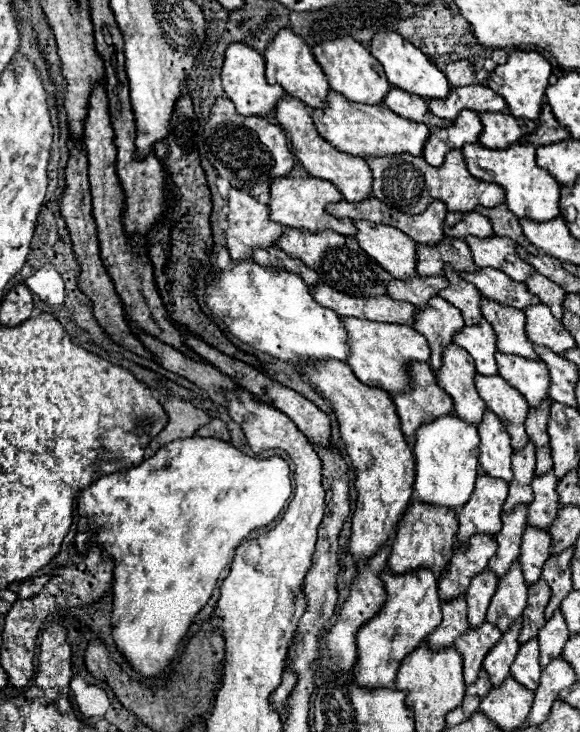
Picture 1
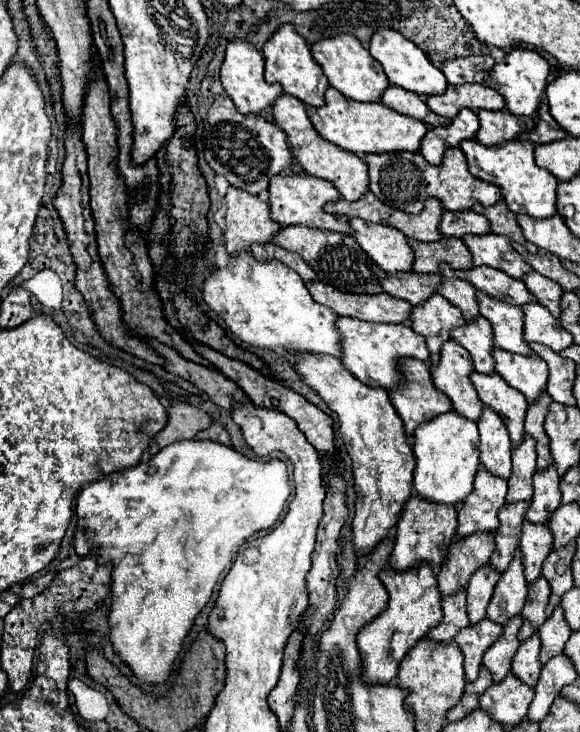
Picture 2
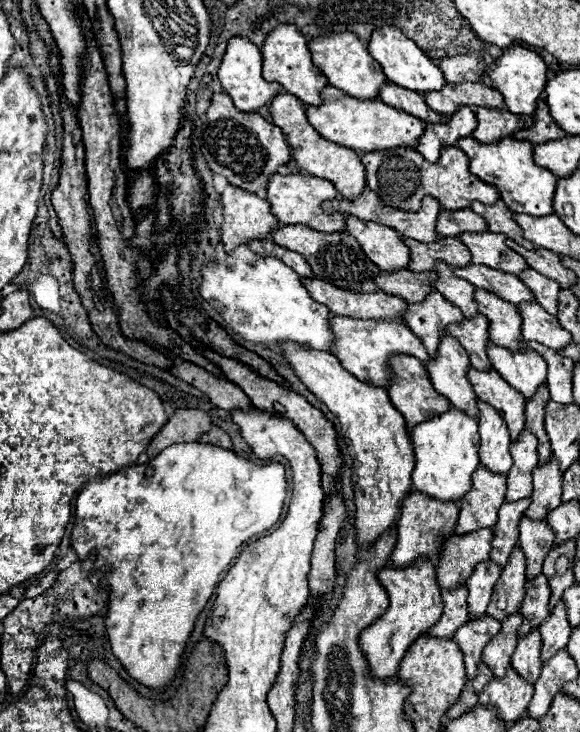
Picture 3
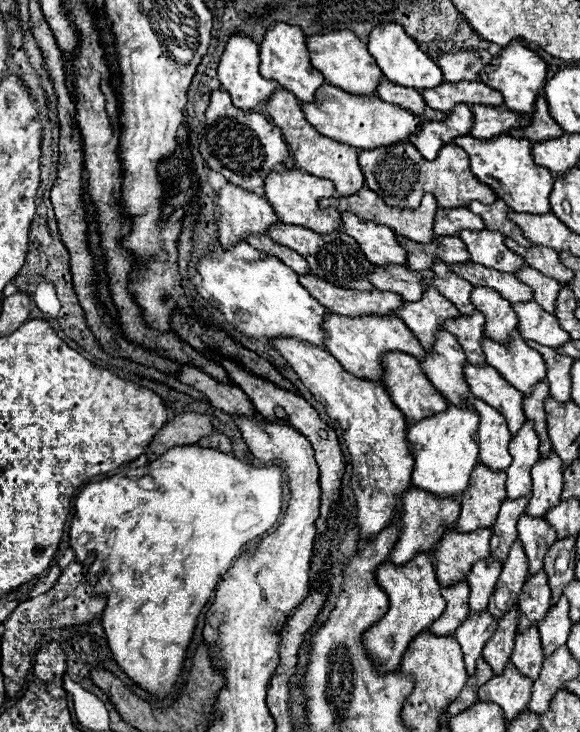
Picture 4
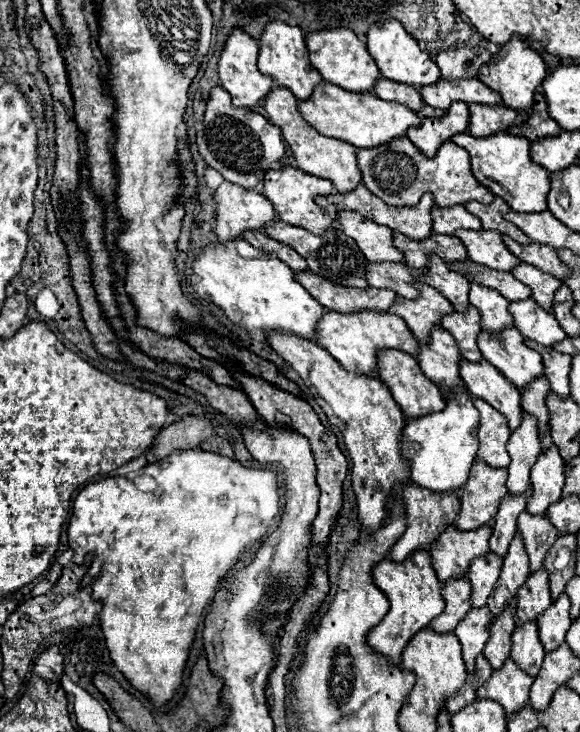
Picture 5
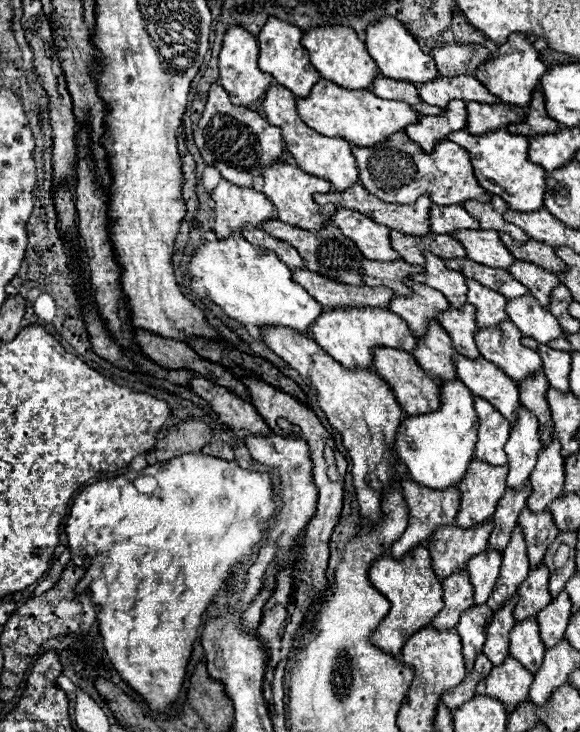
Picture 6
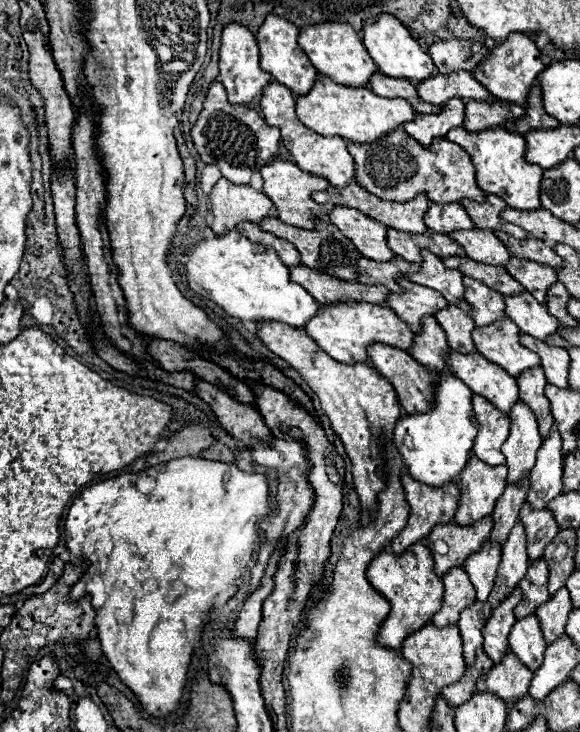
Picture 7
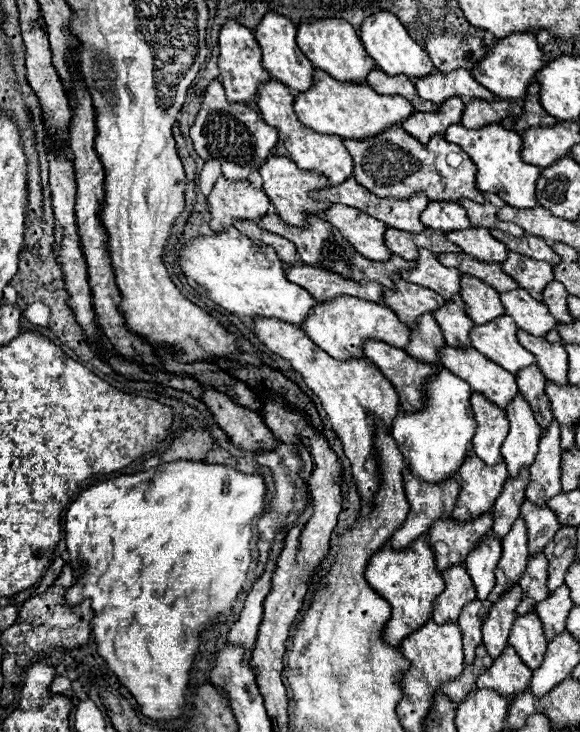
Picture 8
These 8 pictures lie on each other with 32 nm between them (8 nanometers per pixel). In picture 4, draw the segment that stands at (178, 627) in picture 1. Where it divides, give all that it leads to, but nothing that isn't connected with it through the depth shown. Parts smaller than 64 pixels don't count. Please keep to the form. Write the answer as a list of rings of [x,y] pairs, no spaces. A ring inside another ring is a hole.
[[[198,444],[174,446],[142,468],[146,470],[128,470],[122,476],[116,474],[84,486],[74,504],[70,546],[76,552],[76,560],[86,560],[92,552],[94,564],[102,564],[96,592],[106,594],[108,600],[102,612],[102,626],[114,660],[140,688],[162,700],[172,692],[180,676],[196,620],[222,574],[242,554],[244,544],[276,524],[282,510],[284,480],[280,466],[256,468],[232,454]],[[142,476],[152,476],[156,488],[142,490],[138,486]]]

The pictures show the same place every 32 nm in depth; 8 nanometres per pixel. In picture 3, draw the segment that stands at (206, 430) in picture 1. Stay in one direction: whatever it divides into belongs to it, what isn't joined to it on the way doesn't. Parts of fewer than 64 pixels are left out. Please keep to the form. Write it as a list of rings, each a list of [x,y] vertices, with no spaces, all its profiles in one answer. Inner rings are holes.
[[[212,426],[206,434],[202,434],[198,438],[200,442],[210,442],[210,444],[216,444],[216,446],[222,446],[226,450],[232,448],[232,442],[230,442],[230,436],[220,428],[220,426]]]

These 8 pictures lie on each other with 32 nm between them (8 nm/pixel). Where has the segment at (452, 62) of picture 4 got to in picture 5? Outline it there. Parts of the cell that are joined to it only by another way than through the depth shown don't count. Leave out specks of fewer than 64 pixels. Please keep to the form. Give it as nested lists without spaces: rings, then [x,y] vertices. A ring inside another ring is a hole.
[[[452,48],[436,54],[436,64],[442,78],[476,78],[480,66],[490,62],[490,52],[486,48]]]

